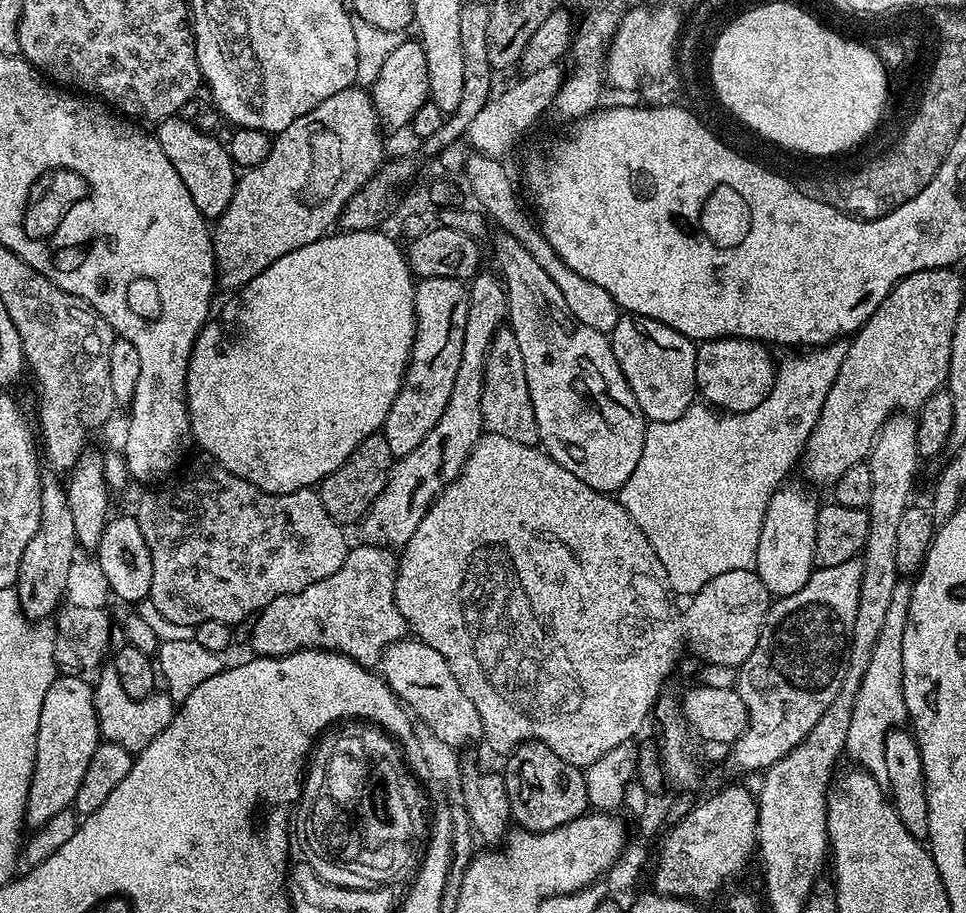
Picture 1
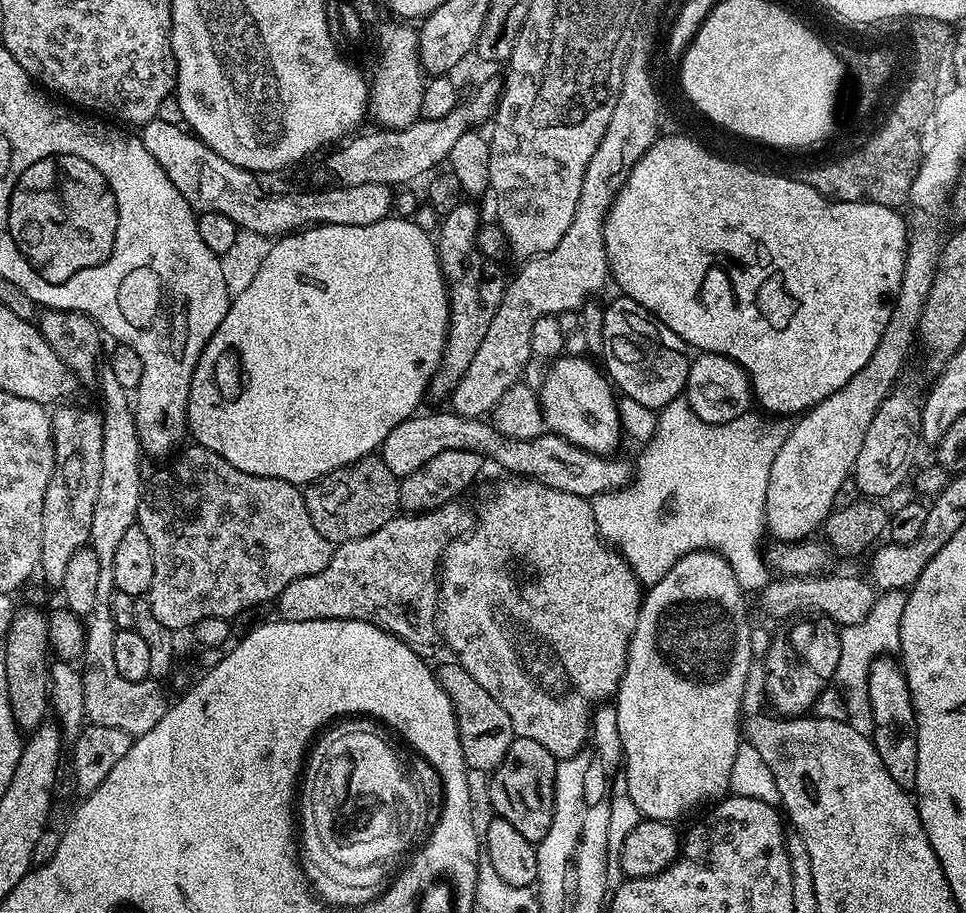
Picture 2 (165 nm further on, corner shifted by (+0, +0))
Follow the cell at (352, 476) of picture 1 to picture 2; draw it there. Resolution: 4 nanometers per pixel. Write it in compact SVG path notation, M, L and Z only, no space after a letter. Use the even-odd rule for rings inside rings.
M378 454L363 456L313 481L305 487L303 493L314 530L334 546L368 537L399 513L399 481L399 477L391 473L385 460Z

